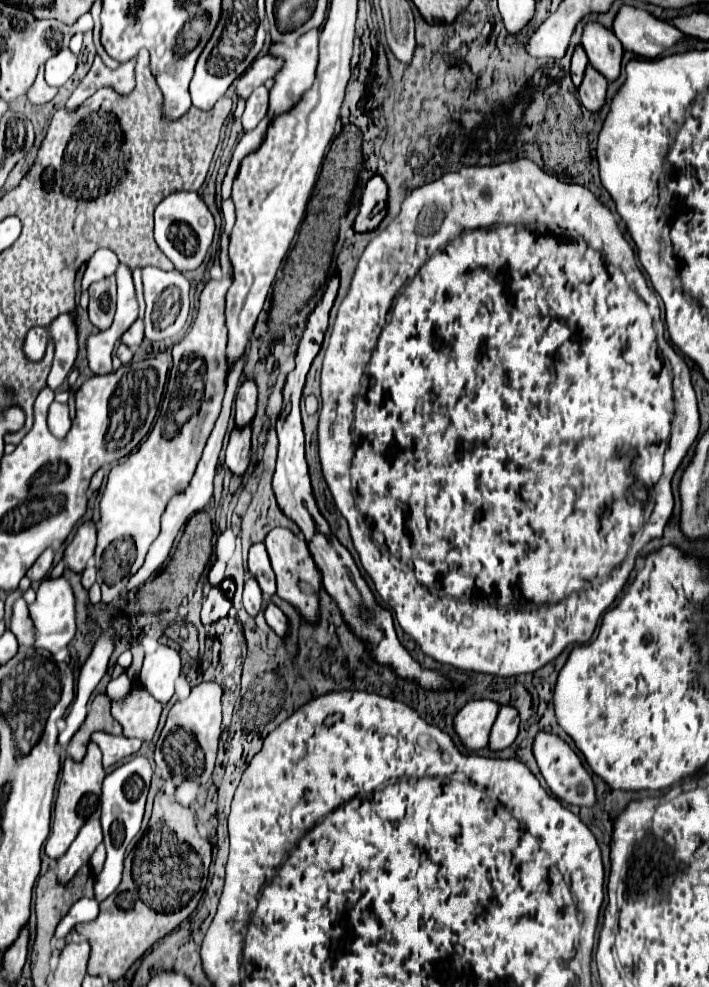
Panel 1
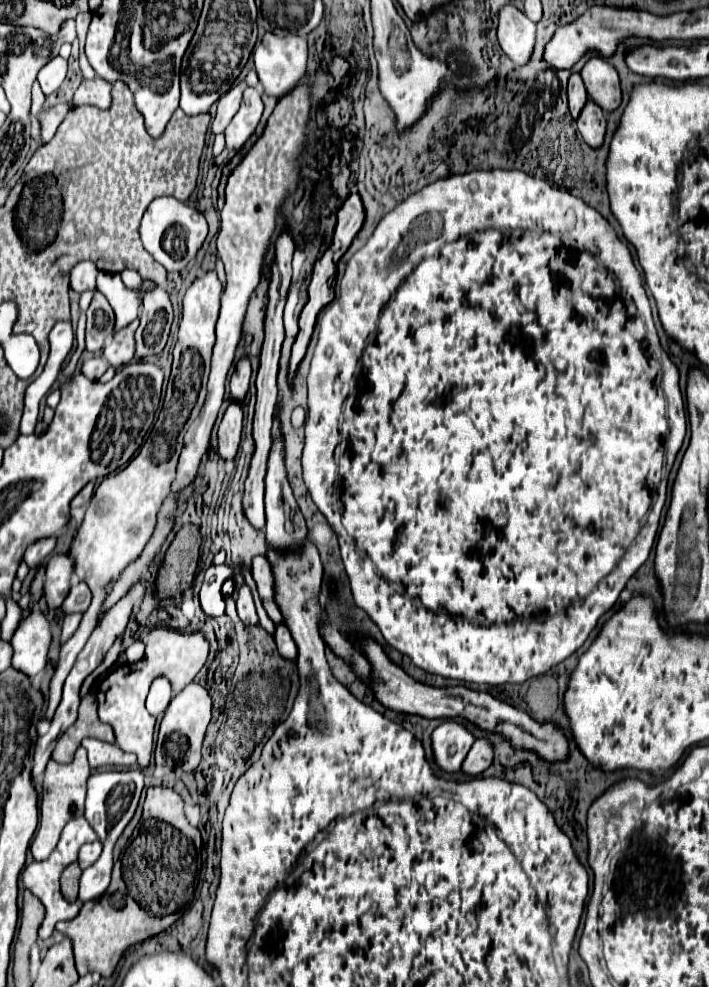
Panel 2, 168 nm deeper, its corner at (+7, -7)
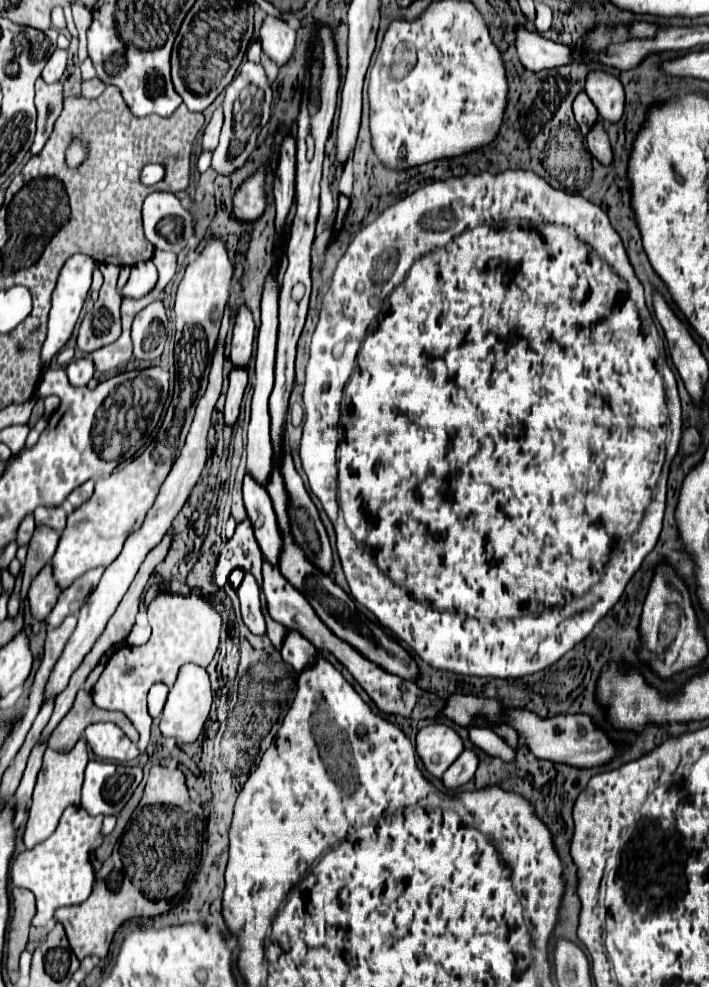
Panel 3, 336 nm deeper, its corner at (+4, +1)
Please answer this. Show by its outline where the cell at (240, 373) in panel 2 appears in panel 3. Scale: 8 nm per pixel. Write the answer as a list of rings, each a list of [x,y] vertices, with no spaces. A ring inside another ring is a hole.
[[[246,304],[238,308],[234,330],[232,330],[232,354],[230,360],[234,366],[246,366],[252,356],[252,342],[254,342],[254,320],[252,312]]]

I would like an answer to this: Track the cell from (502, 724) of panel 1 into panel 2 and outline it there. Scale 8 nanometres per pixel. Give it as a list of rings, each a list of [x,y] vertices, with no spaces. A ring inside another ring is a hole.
[[[479,738],[475,746],[469,750],[465,762],[463,762],[463,772],[479,776],[483,770],[487,770],[493,762],[493,742],[489,738]]]

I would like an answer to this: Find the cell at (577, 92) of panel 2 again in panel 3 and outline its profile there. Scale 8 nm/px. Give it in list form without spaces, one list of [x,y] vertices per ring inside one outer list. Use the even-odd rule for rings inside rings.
[[[586,92],[578,94],[578,98],[574,100],[574,116],[576,116],[576,122],[578,122],[578,126],[580,126],[580,130],[582,130],[584,136],[598,122],[598,112],[596,112],[594,104],[590,102],[590,98],[586,96]]]

